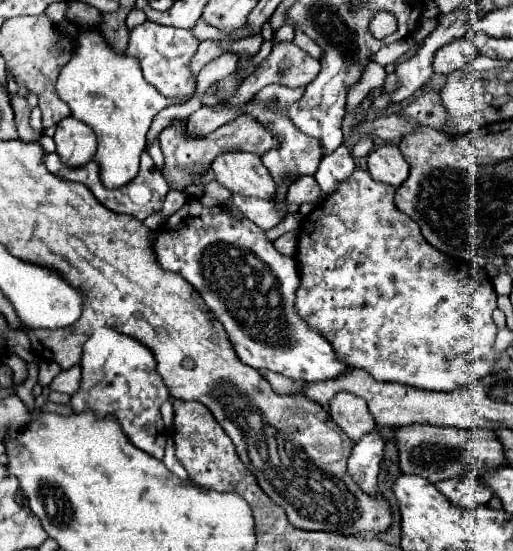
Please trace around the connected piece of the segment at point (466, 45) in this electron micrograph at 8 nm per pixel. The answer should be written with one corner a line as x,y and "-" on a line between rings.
460,37
460,39
450,41
442,49
438,49
438,53
434,55
432,67
434,67
434,73
448,75
454,69
466,67
474,57
476,57
474,45
466,37

